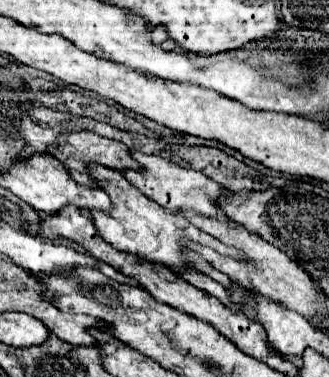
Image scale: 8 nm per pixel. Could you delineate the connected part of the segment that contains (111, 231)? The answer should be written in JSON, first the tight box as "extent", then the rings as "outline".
{"extent":[89,164,239,268],"outline":[[[89,164],[89,176],[97,182],[99,188],[103,188],[109,194],[109,198],[113,198],[113,214],[97,214],[97,210],[93,210],[91,218],[93,218],[97,234],[101,234],[101,238],[105,242],[109,242],[111,246],[115,246],[117,250],[141,256],[141,258],[151,260],[151,262],[165,264],[169,268],[171,266],[189,268],[189,264],[183,258],[183,246],[181,246],[181,240],[189,238],[189,240],[199,242],[203,246],[211,246],[219,254],[239,256],[237,250],[233,250],[231,246],[225,246],[223,242],[217,242],[217,238],[197,230],[187,218],[171,214],[165,208],[161,208],[157,202],[149,200],[135,186],[131,186],[121,174],[117,174],[117,170],[97,166],[97,164]]]}

